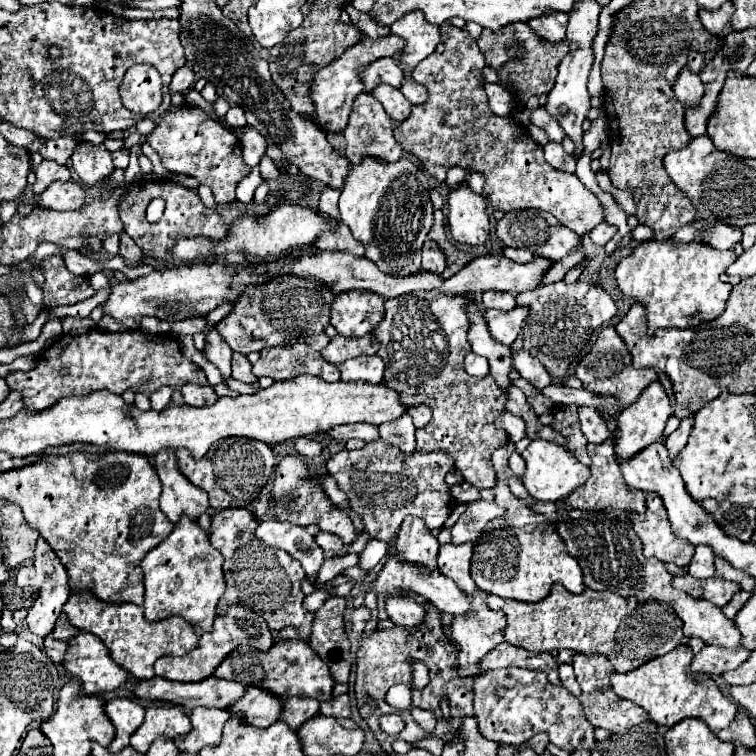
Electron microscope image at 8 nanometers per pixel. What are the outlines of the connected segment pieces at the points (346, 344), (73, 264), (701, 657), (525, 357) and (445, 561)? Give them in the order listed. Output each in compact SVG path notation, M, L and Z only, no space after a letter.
M372 334L362 336L362 338L344 338L344 336L336 336L330 340L330 344L322 350L324 360L328 360L330 364L340 366L342 362L346 362L348 358L360 356L360 354L376 354L378 344L374 342Z
M61 247L61 253L66 267L76 275L91 276L96 271L101 270L100 263L76 250Z
M706 646L700 654L694 656L692 660L692 672L696 676L700 674L724 674L726 670L738 668L746 658L750 656L750 650L744 650L738 646L736 650L730 648L718 648L718 646Z
M524 350L514 354L514 370L518 370L520 376L530 380L530 384L534 384L538 390L542 390L542 388L552 384L552 378L546 372L546 368Z
M442 544L438 552L440 572L452 578L456 586L466 594L476 590L476 584L470 578L470 556L472 544Z

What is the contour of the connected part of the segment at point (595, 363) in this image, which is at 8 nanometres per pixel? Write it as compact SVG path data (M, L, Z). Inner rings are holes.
M606 326L600 330L590 354L578 364L576 376L582 380L584 390L594 392L594 394L612 394L612 396L620 398L622 408L630 406L650 382L658 380L658 374L652 368L638 370L632 366L632 356L628 352L626 344L622 342L622 338L616 334L614 326Z

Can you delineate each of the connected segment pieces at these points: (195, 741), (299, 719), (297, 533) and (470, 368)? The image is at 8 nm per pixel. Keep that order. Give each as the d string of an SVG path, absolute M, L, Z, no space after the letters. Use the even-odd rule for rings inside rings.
M194 708L190 714L192 732L174 738L174 744L178 746L178 750L192 754L200 752L200 748L204 746L216 746L228 718L230 712L222 708Z
M302 696L288 698L286 708L284 708L282 716L280 716L294 730L298 730L310 716L318 714L318 700L300 700L300 698Z
M270 518L260 522L260 526L256 528L256 536L268 546L288 552L294 560L302 564L306 576L320 572L324 552L322 548L318 548L314 536L310 536L306 528L288 522L276 522Z
M470 352L470 354L466 356L464 368L466 368L466 372L468 372L470 376L476 376L476 378L486 376L488 370L490 370L490 368L488 368L488 360L482 358L482 356L478 356L478 354L474 354L474 352Z

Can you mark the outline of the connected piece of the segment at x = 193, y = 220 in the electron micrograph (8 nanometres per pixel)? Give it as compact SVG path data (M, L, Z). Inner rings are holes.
M160 180L160 182L134 182L130 184L130 192L128 196L124 196L122 204L120 204L120 214L122 214L122 222L124 222L124 232L144 250L150 252L156 260L160 260L164 256L164 252L170 250L170 244L174 244L174 240L182 238L182 236L206 236L212 240L220 240L222 236L226 236L226 224L222 222L222 218L216 214L216 210L206 208L196 190L178 186L174 182L168 180ZM152 198L164 198L166 200L166 210L160 222L150 224L146 220L146 206L150 204Z

